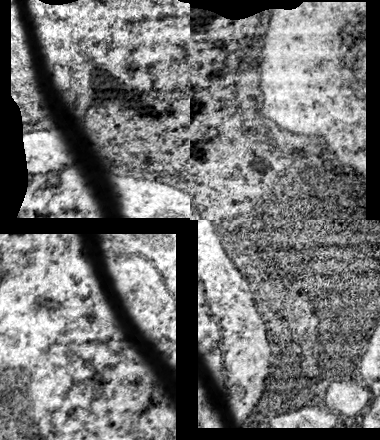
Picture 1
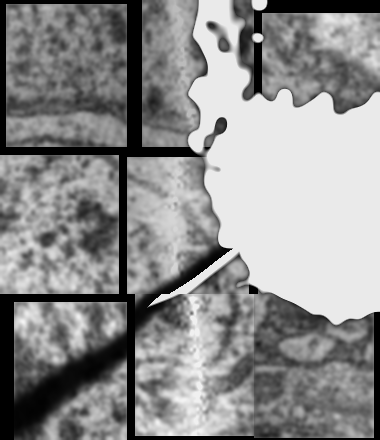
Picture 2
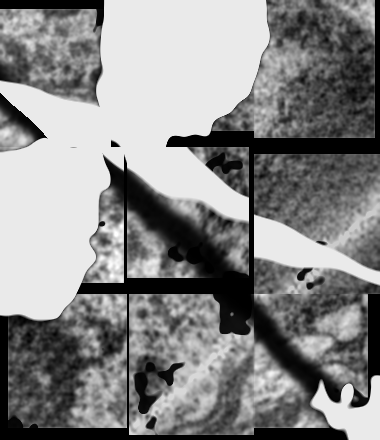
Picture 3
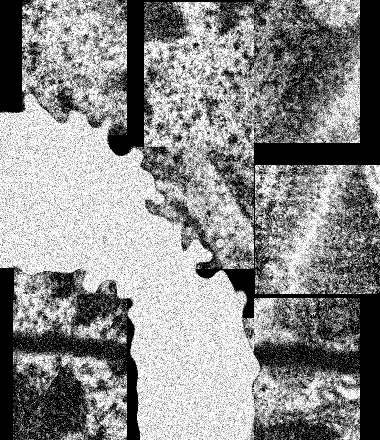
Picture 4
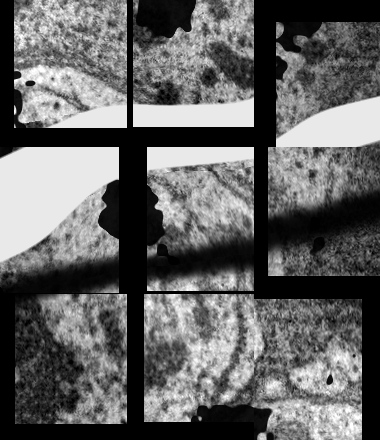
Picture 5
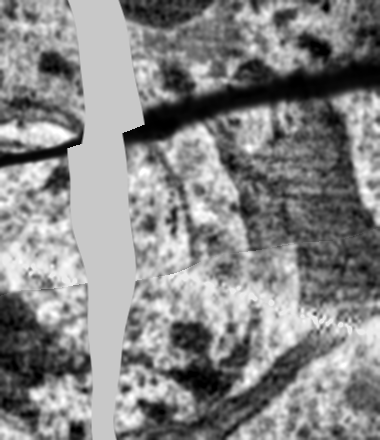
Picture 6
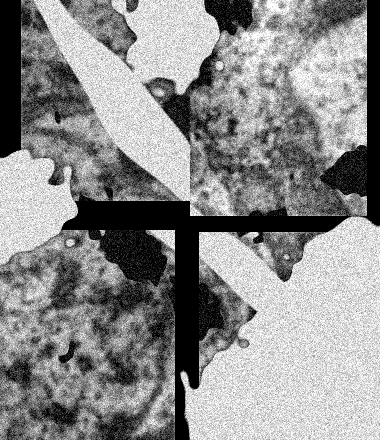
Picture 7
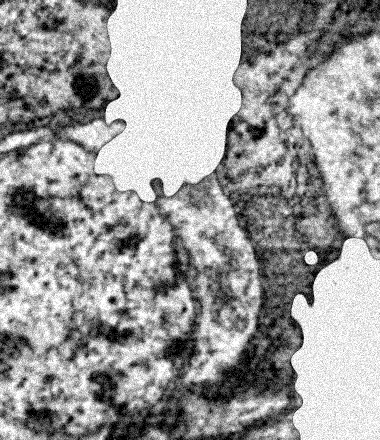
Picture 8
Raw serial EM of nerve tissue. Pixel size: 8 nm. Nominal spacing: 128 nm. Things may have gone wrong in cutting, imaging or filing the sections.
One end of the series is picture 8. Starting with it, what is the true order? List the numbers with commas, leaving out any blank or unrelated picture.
8, 7, 6, 5, 4, 3, 2, 1

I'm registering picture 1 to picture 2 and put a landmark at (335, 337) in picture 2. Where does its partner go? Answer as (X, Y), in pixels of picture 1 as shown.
(337, 405)

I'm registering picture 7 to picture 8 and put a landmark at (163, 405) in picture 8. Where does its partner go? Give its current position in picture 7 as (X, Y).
(121, 433)

